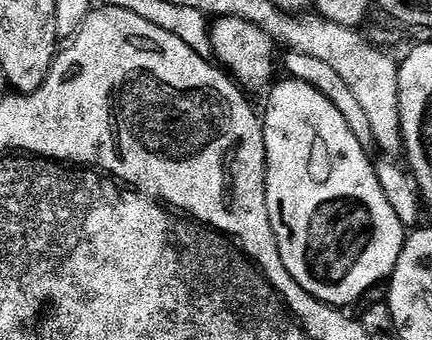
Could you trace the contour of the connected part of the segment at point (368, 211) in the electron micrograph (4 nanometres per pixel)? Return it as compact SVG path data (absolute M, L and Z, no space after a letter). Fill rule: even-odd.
M290 77L284 80L270 88L267 112L261 115L267 154L265 201L269 221L281 253L280 260L285 261L285 269L289 269L287 278L297 281L297 285L301 285L305 293L317 297L317 301L347 309L370 287L390 276L397 265L397 257L401 257L409 231L401 217L393 213L385 189L381 189L376 164L367 156L368 148L355 136L353 129L349 129L345 117L337 113L337 105L305 81Z

